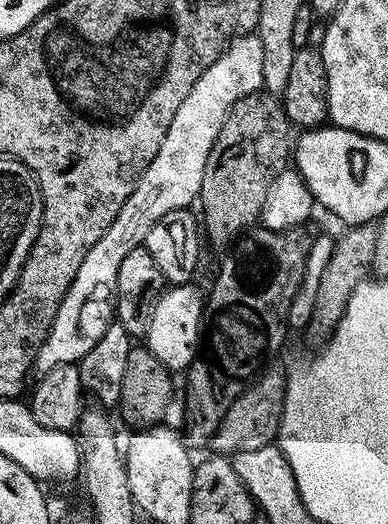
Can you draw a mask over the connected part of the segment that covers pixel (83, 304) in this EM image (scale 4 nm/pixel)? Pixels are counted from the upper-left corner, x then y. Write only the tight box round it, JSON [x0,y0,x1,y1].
[36,32,264,372]

